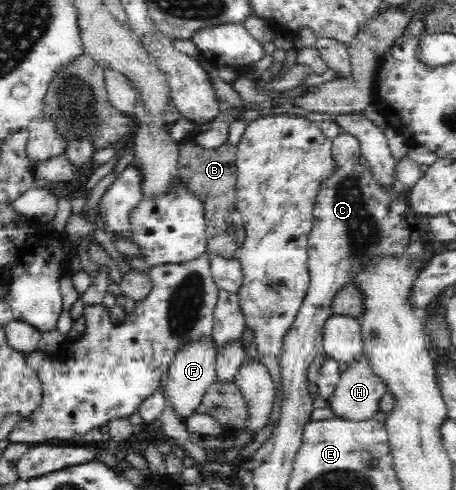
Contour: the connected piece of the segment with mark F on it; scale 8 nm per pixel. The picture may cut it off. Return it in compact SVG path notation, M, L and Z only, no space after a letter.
M203 337L202 340L191 341L176 351L175 357L168 367L168 383L165 389L169 405L171 405L177 418L182 420L182 423L186 423L186 419L194 413L196 407L203 401L208 387L216 382L216 356L212 337Z

